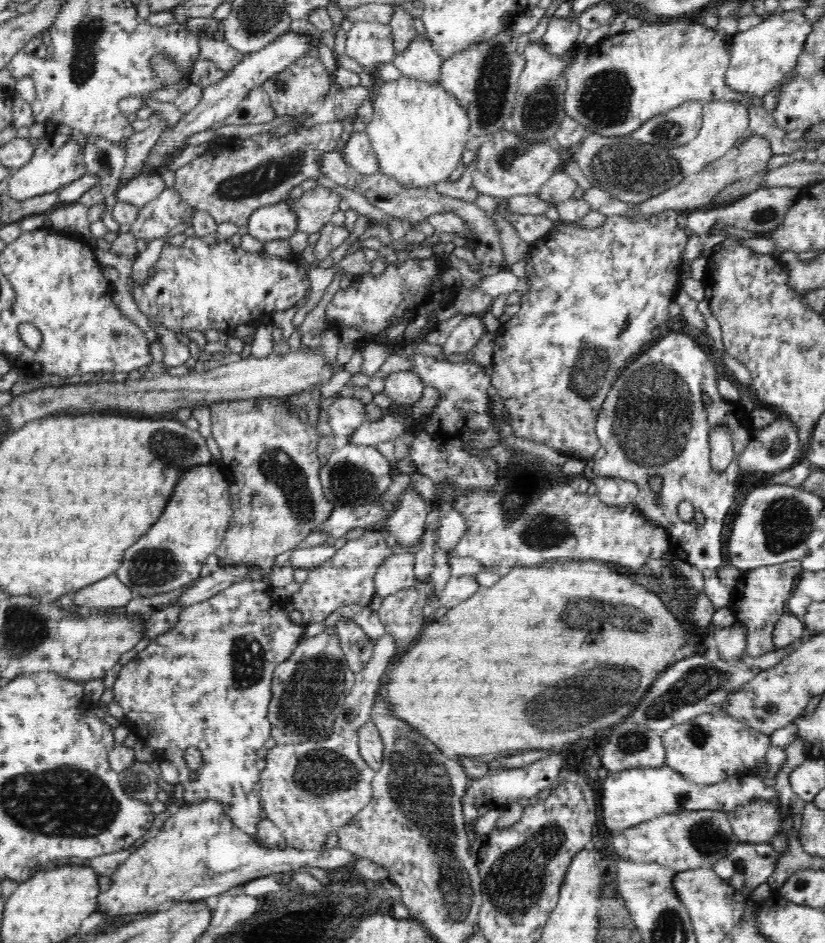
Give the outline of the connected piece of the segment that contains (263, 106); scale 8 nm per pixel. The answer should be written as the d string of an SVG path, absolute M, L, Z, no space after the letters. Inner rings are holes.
M257 86L248 92L248 95L240 102L238 109L227 116L222 121L222 125L266 124L266 122L272 122L276 117L276 112L272 109L269 95L264 86Z

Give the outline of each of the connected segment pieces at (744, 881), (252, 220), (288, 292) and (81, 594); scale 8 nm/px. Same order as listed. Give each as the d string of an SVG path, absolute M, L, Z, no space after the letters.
M738 843L734 850L723 859L717 860L712 869L715 873L738 891L750 897L752 891L775 871L775 862L777 861L778 851L771 843Z
M286 201L257 208L248 217L248 233L261 243L288 239L297 231L297 218Z
M189 231L188 238L179 247L165 246L162 248L156 263L148 270L145 284L137 284L132 280L131 288L134 302L146 320L163 324L172 332L188 332L188 330L228 331L240 324L249 324L261 314L271 314L274 310L288 310L302 300L310 288L308 273L298 262L297 255L290 253L286 257L270 255L262 250L256 253L236 248L228 241L222 242L216 232L204 237L197 237Z
M114 575L78 590L72 597L73 604L87 612L106 613L110 608L126 606L133 596L131 590Z

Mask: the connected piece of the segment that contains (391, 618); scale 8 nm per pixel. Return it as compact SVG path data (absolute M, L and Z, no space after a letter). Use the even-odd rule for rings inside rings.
M416 587L402 589L382 599L379 617L386 633L394 637L396 654L404 652L427 623L422 615L425 604L426 596L421 596Z

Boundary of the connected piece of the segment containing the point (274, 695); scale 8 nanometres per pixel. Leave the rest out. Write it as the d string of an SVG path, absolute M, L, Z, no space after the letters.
M322 631L312 637L302 637L292 654L276 667L273 674L268 705L272 740L280 745L327 740L354 683L355 674L336 633Z

